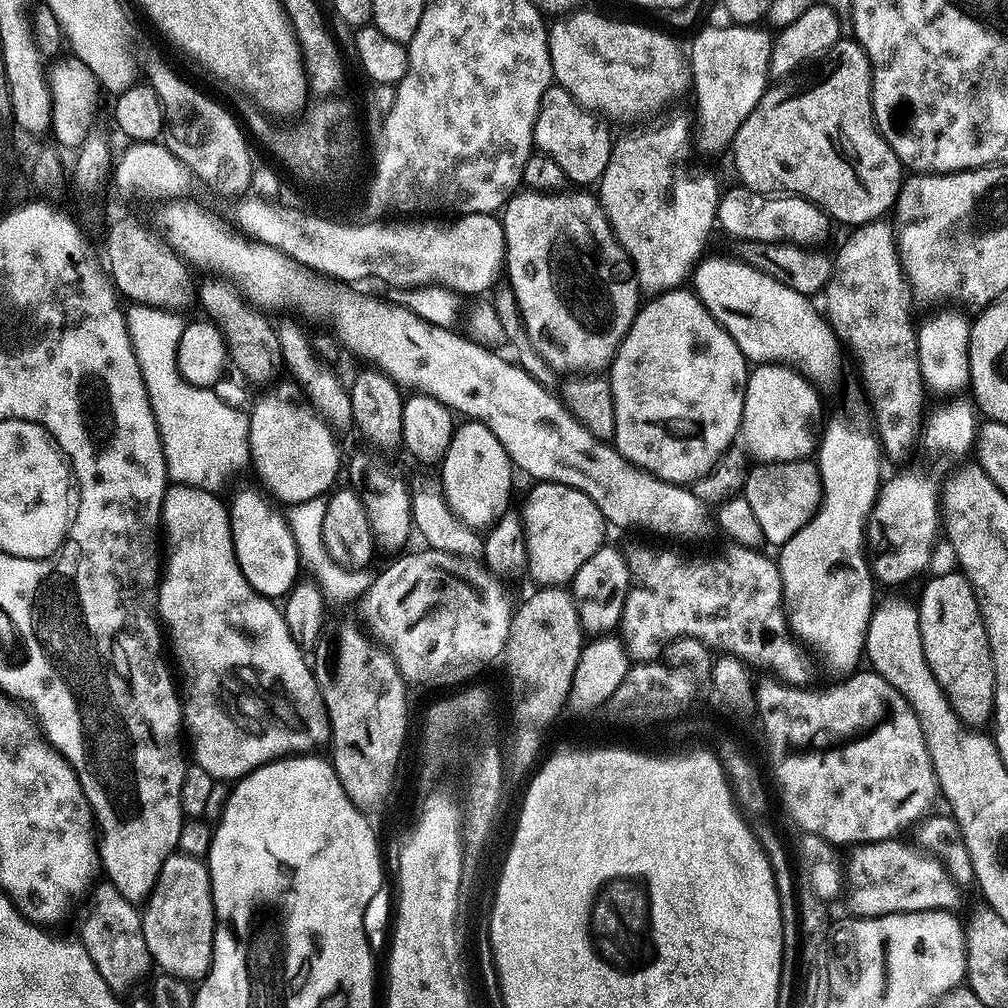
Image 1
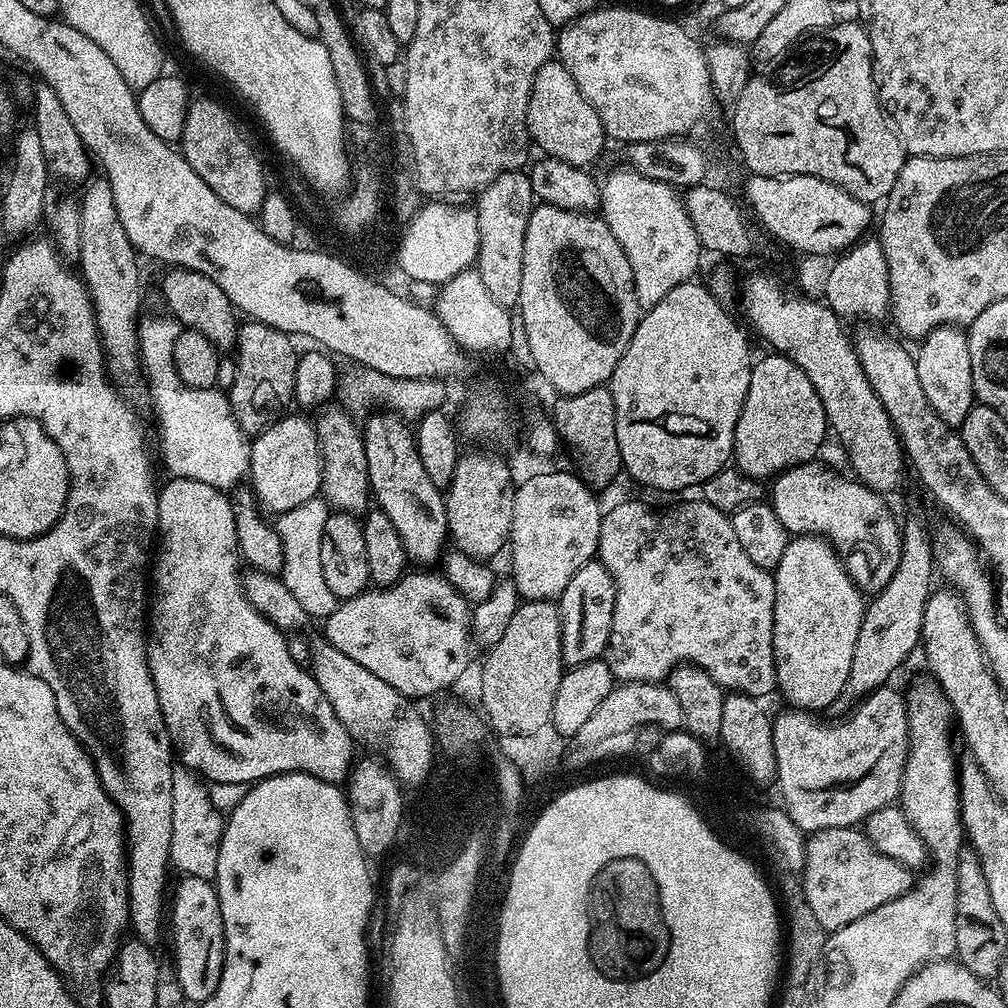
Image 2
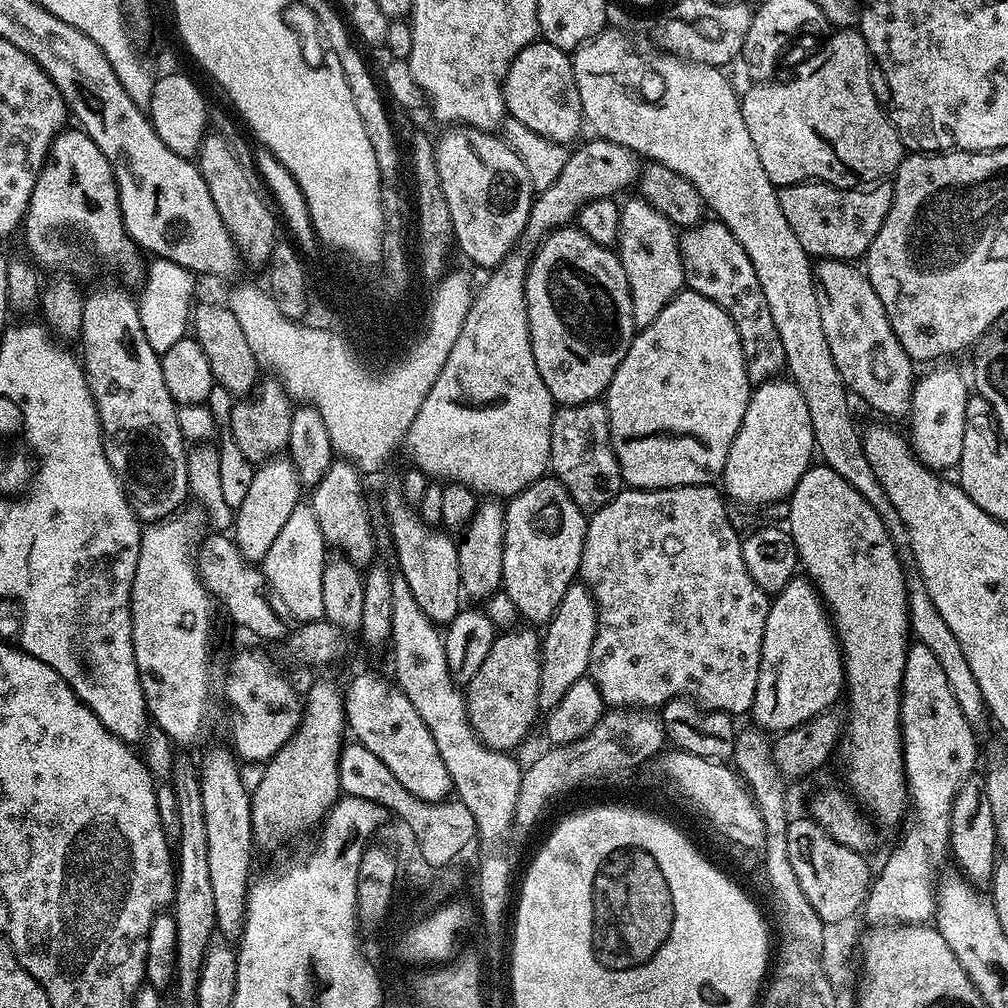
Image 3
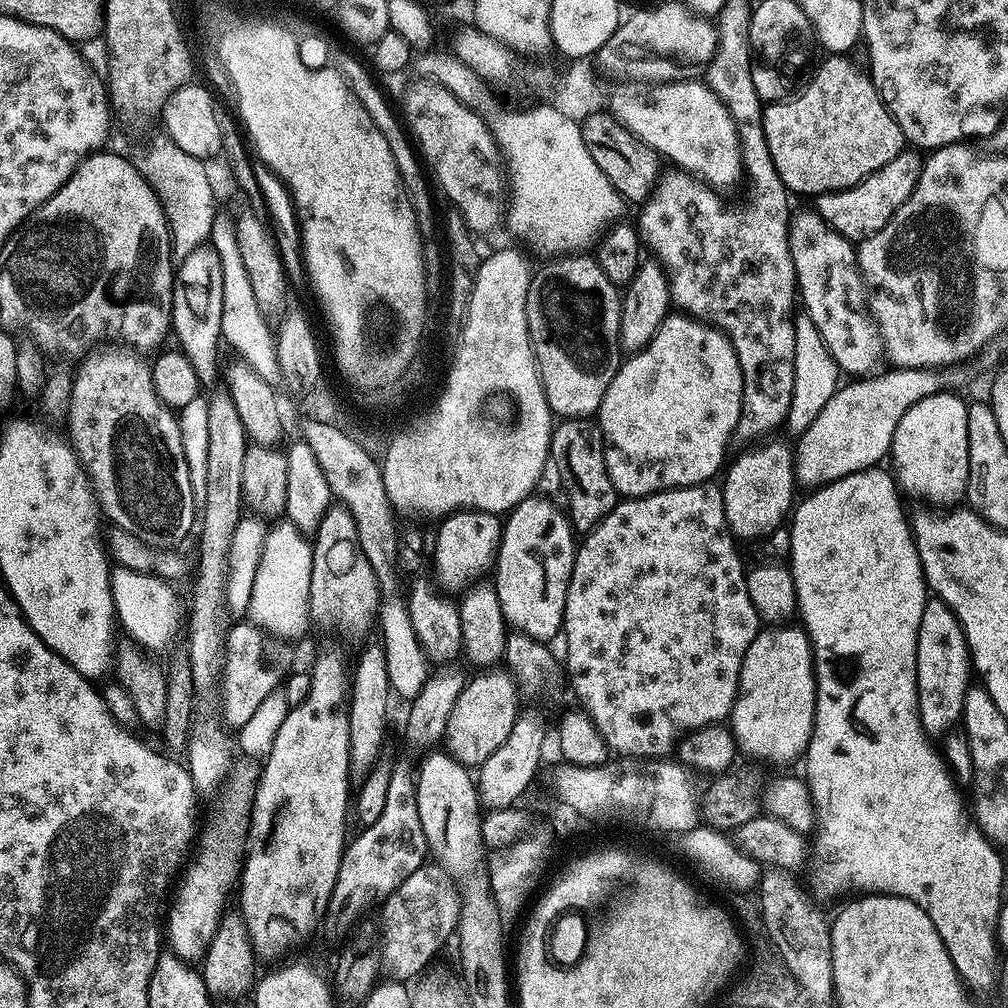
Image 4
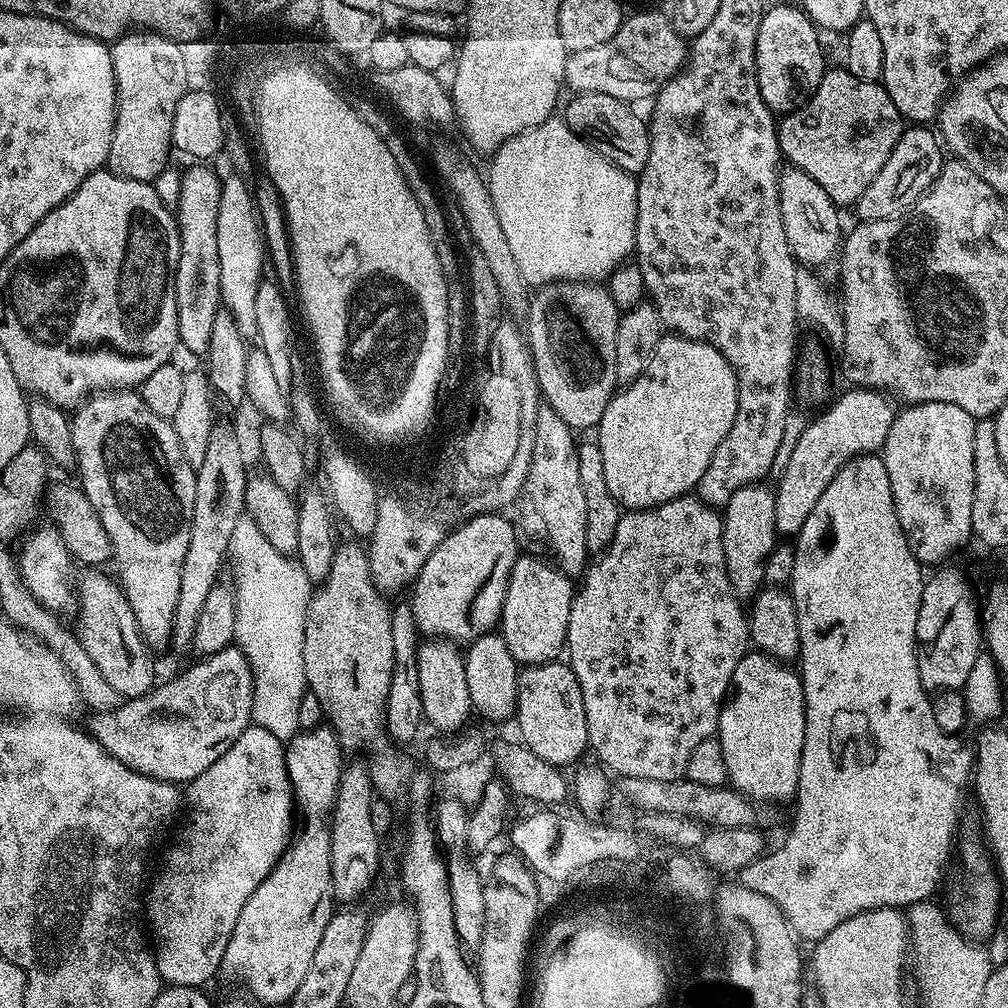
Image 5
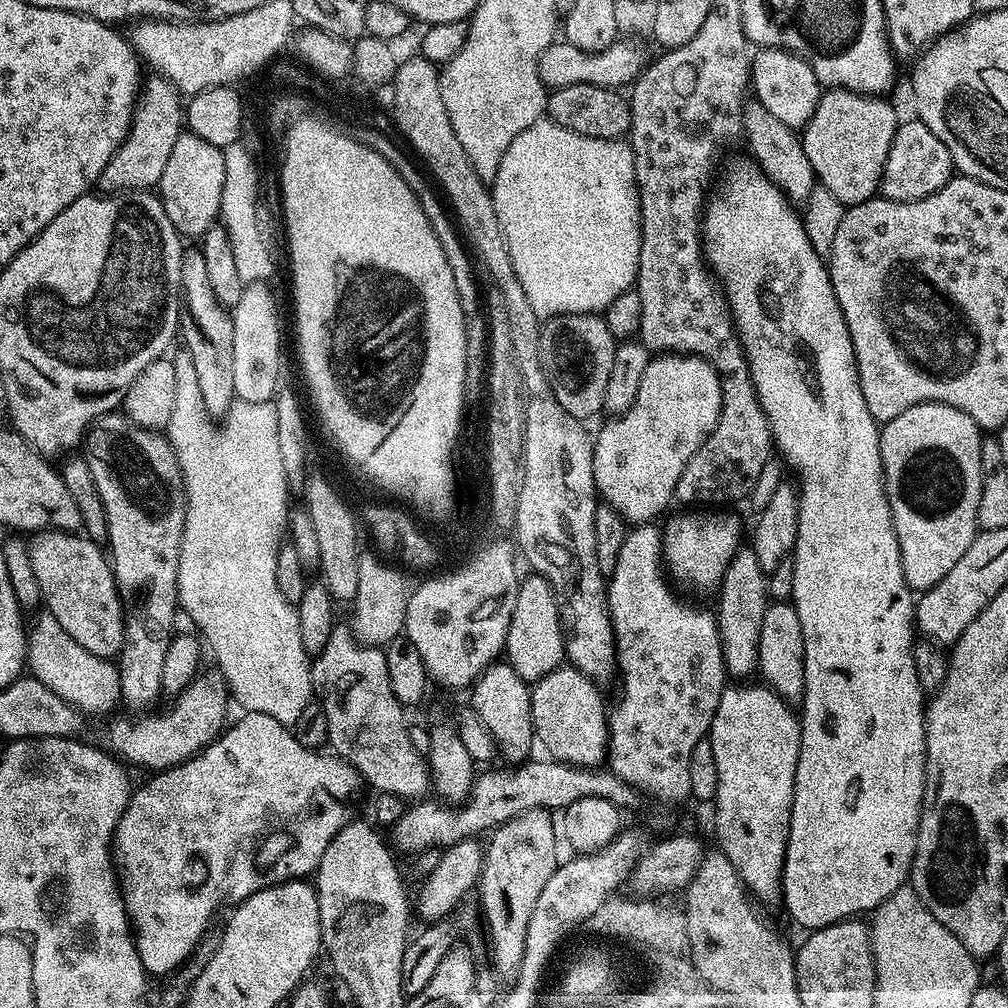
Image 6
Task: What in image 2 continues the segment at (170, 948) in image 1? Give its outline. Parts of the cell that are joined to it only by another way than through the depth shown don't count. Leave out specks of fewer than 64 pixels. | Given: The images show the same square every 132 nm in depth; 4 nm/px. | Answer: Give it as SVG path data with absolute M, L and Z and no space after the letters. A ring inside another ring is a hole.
M181 875L170 892L172 956L184 997L189 1002L210 998L218 990L224 965L224 927L215 883L200 877Z

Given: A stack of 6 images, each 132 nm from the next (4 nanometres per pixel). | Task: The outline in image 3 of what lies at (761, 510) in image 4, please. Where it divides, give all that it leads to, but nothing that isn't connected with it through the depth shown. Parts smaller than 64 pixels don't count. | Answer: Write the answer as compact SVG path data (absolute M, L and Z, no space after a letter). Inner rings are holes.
M788 378L767 380L765 384L755 385L748 397L746 414L742 418L738 434L726 454L726 466L722 477L723 491L729 501L737 500L740 504L767 506L787 501L798 486L802 474L806 474L806 470L813 467L815 452L816 439L810 420L810 410L806 406L802 390L798 390L798 386Z

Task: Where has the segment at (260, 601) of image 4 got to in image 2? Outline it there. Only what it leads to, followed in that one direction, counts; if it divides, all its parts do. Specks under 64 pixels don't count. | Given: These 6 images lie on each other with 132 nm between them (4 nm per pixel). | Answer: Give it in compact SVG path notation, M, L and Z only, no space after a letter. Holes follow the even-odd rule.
M317 495L290 510L279 513L274 520L284 555L282 579L310 618L328 617L338 603L338 598L330 590L330 586L326 586L326 574L322 572L322 534L329 515L328 501Z

